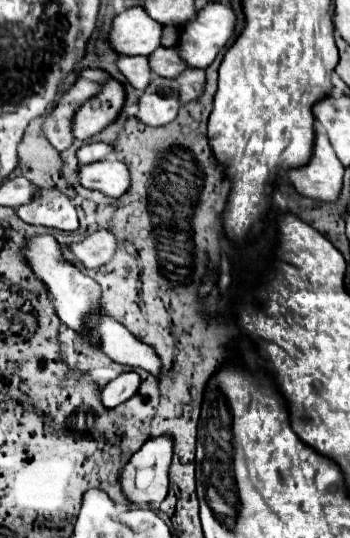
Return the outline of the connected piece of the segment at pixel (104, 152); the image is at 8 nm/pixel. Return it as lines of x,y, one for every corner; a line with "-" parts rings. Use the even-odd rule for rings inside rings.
92,142
86,144
78,150
78,160
84,164
92,164
92,162
100,162
100,160
108,160
114,156
114,146
104,144
104,142

